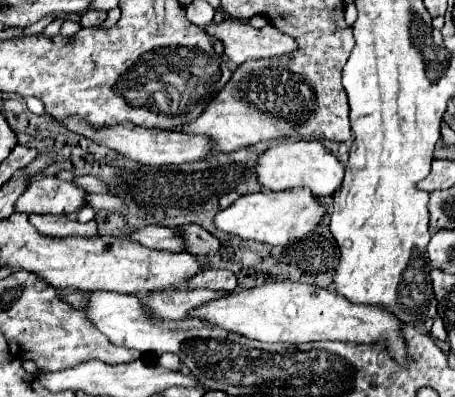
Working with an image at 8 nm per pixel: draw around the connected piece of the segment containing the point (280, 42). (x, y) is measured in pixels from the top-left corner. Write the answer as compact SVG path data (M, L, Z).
M222 21L220 25L210 23L206 27L208 35L224 43L224 53L236 65L246 63L248 59L266 59L276 55L288 55L298 49L296 39L282 33L274 25L254 29L252 25Z

